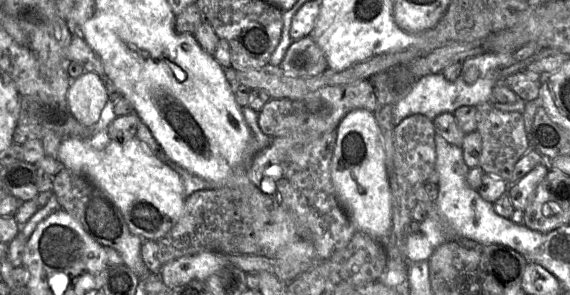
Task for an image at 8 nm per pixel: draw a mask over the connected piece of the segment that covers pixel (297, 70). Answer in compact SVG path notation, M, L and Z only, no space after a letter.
M311 35L293 41L280 67L292 77L315 77L328 69L328 62L322 49Z

